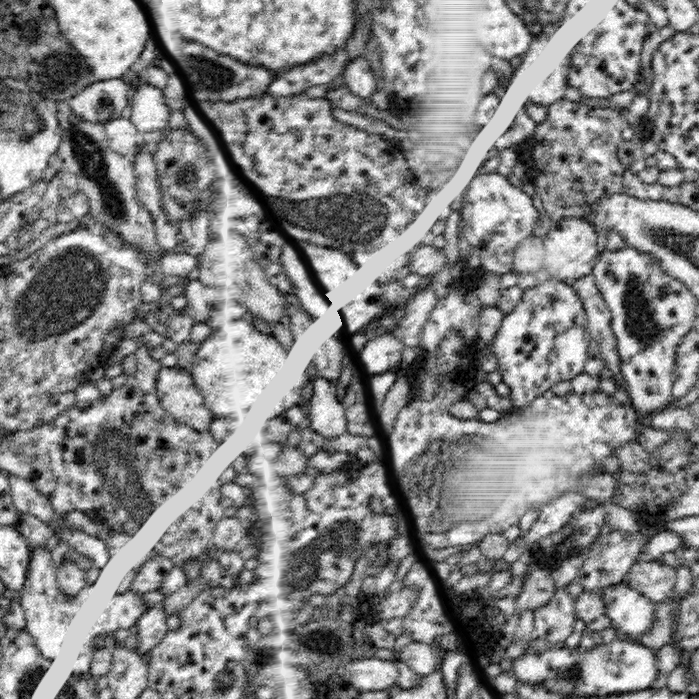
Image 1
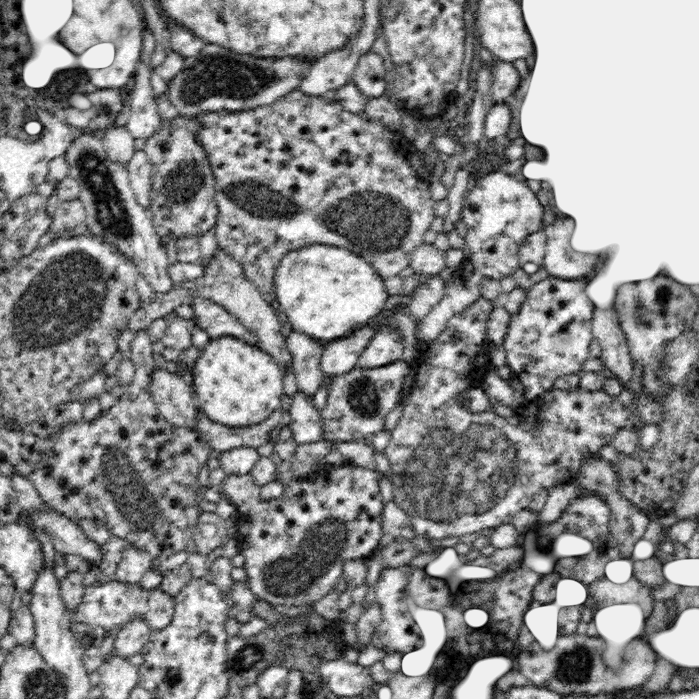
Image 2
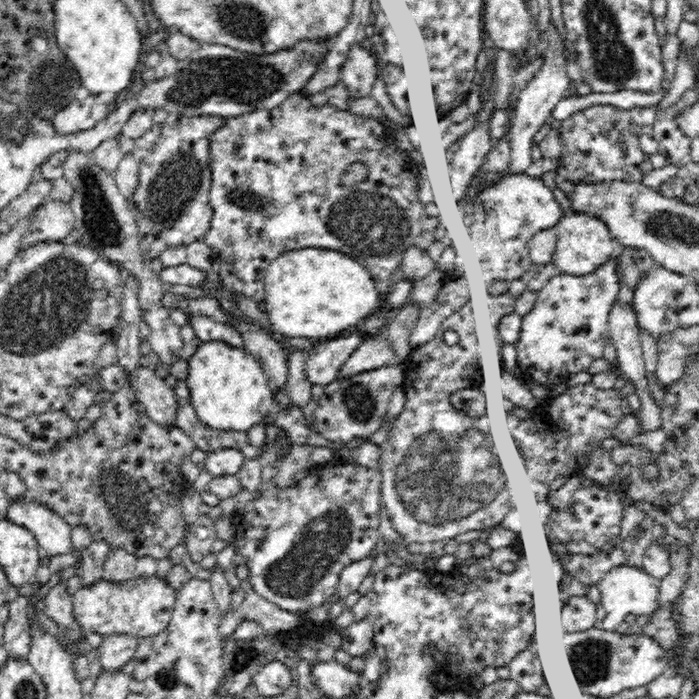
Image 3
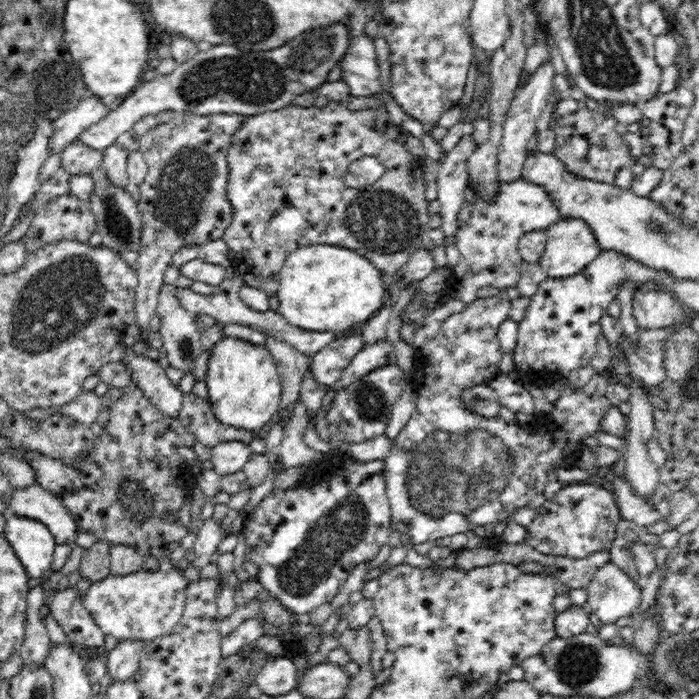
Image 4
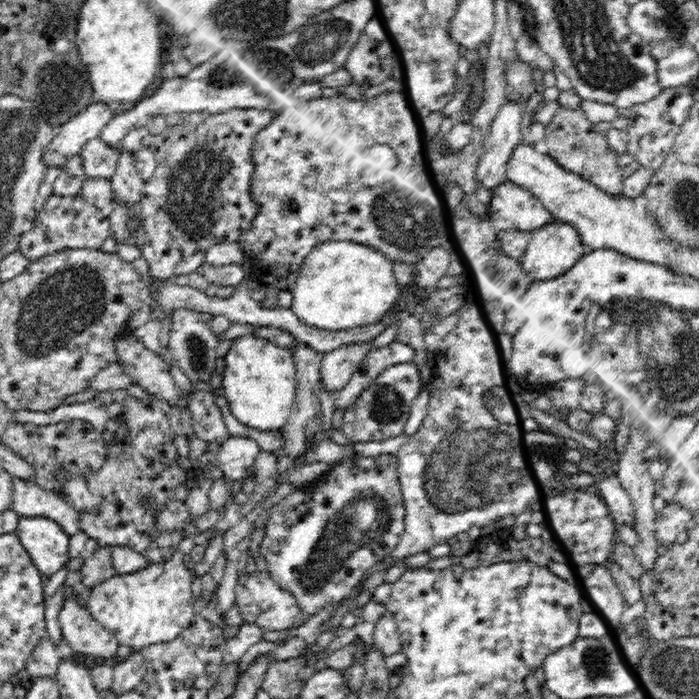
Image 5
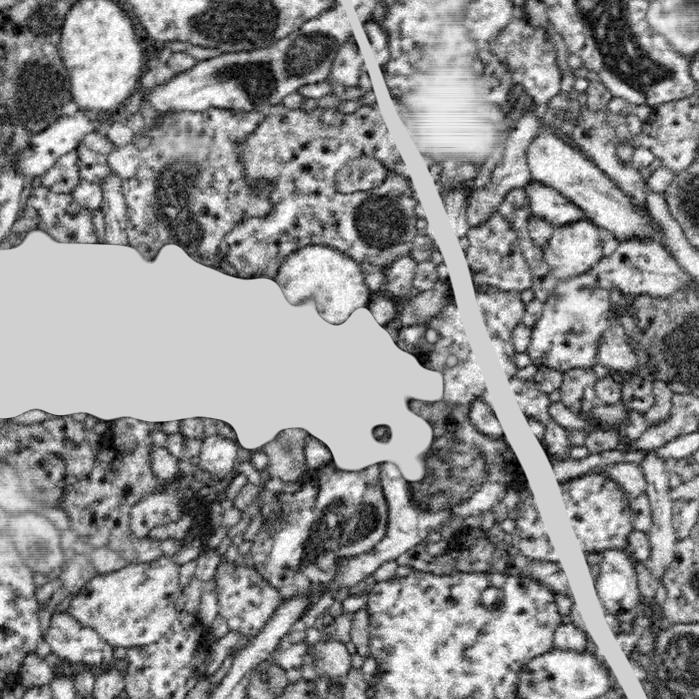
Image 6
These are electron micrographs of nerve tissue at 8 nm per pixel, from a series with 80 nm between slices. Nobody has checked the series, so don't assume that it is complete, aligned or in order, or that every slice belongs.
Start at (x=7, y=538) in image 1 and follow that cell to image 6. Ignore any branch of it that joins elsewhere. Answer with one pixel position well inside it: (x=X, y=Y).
(x=39, y=542)

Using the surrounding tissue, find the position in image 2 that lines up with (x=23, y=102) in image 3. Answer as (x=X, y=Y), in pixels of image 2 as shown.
(x=30, y=100)

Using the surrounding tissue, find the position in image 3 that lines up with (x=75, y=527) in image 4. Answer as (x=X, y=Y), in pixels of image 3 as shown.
(x=65, y=530)

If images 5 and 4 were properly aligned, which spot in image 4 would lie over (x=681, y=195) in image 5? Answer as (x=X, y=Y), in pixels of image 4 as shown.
(x=692, y=196)

